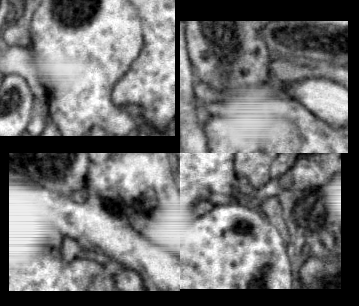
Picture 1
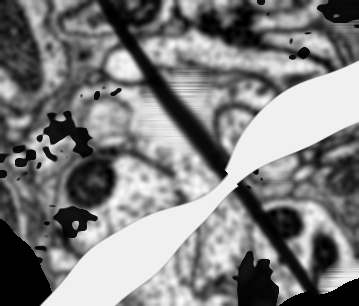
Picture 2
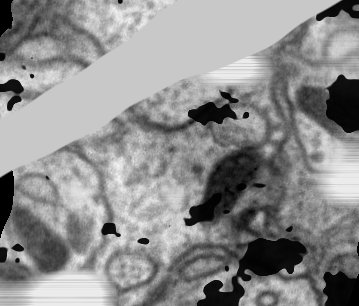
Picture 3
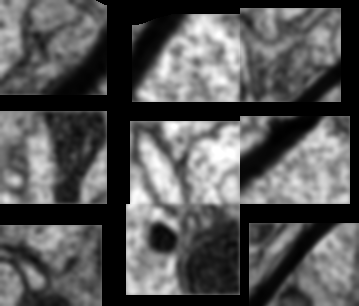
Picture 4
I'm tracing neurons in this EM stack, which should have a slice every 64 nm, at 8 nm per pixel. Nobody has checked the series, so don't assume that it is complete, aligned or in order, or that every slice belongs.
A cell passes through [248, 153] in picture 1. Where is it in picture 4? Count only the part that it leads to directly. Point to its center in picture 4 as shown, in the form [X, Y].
[8, 282]

